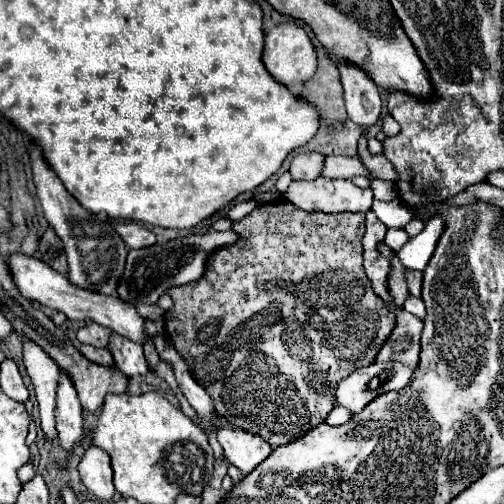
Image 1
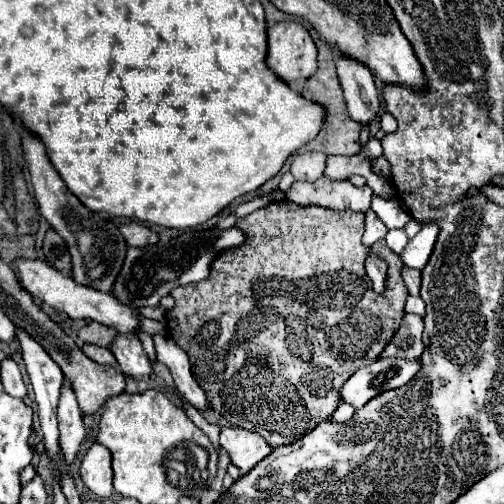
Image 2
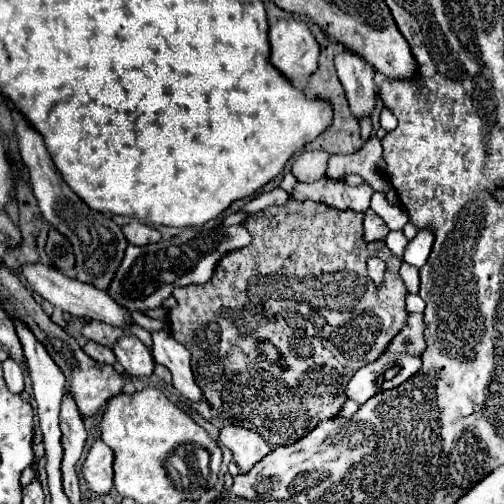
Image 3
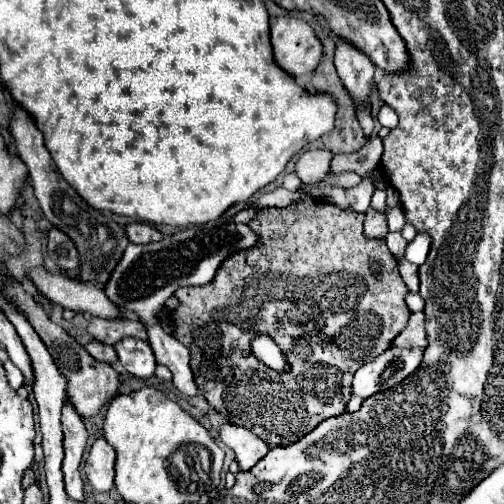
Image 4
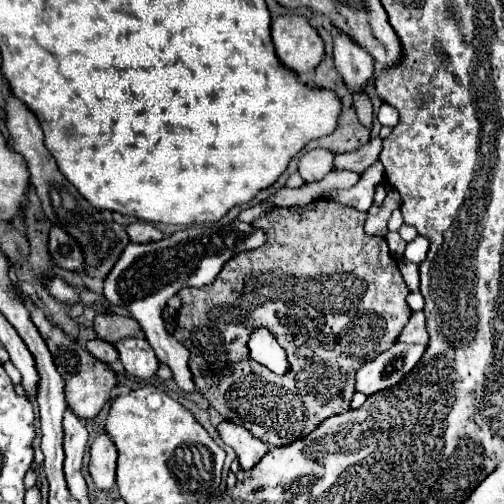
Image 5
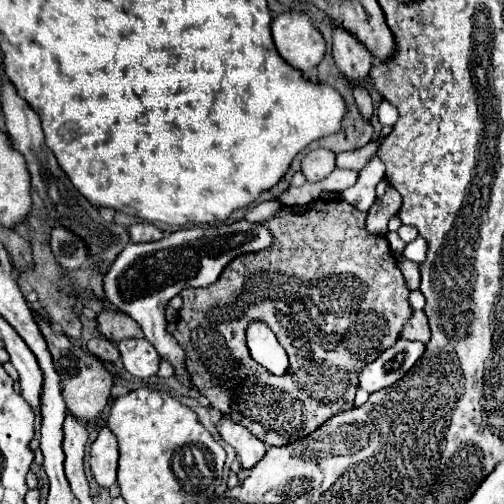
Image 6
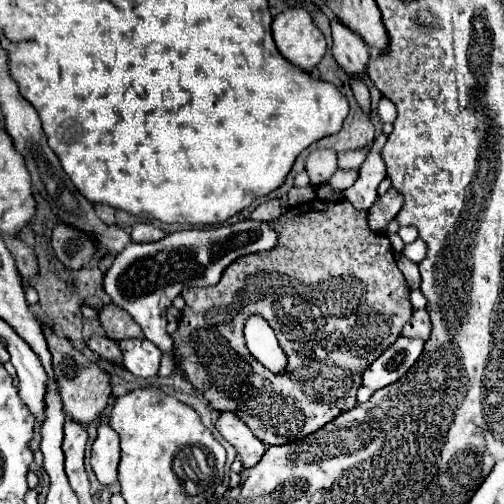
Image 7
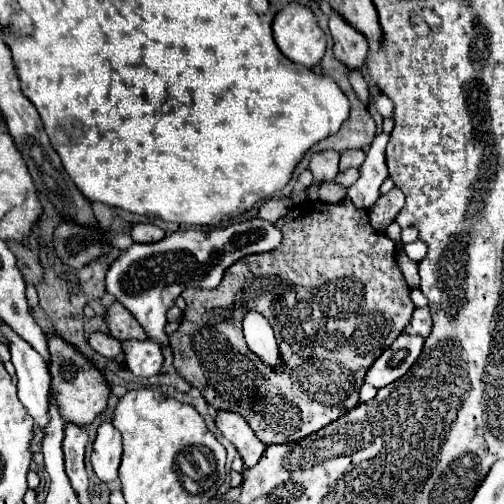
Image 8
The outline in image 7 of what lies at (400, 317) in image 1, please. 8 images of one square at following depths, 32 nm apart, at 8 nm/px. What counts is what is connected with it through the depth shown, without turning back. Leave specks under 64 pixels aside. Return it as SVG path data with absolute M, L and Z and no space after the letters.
M416 310L412 314L412 320L404 326L402 334L406 338L420 338L420 340L428 340L430 338L430 316L426 310Z

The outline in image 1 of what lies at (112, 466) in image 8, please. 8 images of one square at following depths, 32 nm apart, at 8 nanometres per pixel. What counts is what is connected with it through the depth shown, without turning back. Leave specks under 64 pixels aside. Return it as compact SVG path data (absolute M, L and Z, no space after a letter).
M90 446L80 464L78 464L78 474L84 486L98 498L98 500L112 500L116 490L112 482L112 468L110 468L110 458L104 454L104 450Z

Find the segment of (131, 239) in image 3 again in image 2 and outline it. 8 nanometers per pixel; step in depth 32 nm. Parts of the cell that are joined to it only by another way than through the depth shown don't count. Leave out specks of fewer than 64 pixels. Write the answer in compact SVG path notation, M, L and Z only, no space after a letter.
M128 222L128 224L120 224L120 234L124 236L128 246L134 248L142 248L142 246L150 246L158 242L158 234L152 232L150 228L138 224L138 222Z

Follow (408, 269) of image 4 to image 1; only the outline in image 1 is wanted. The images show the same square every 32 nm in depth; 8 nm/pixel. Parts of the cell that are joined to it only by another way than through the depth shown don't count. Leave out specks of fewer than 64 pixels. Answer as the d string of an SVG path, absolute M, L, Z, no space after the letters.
M406 270L406 282L408 282L410 294L412 296L420 296L420 292L422 292L422 272Z

